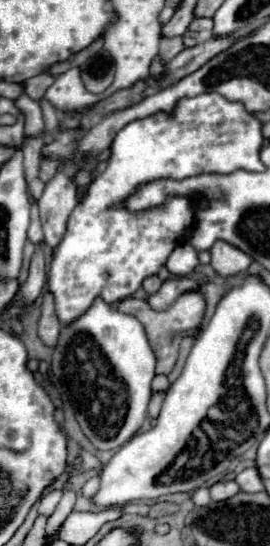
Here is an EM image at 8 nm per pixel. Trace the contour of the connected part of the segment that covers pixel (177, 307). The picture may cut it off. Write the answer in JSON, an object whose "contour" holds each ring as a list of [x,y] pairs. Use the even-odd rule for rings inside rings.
{"contour":[[[187,291],[183,295],[177,297],[177,301],[169,307],[169,309],[163,309],[163,311],[155,311],[149,307],[149,303],[145,299],[135,299],[135,297],[129,297],[129,299],[123,299],[117,309],[121,313],[127,313],[127,315],[133,315],[141,321],[141,325],[145,327],[145,333],[147,333],[147,339],[149,339],[149,345],[155,353],[155,359],[157,359],[157,373],[163,373],[167,375],[175,361],[177,361],[177,351],[179,351],[179,343],[185,335],[191,335],[191,333],[197,333],[199,329],[199,323],[203,319],[203,313],[205,313],[205,299],[199,291]]]}

